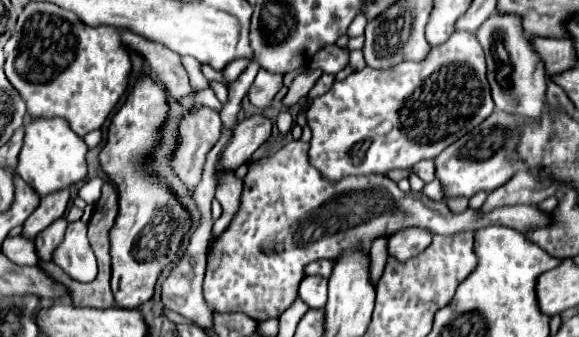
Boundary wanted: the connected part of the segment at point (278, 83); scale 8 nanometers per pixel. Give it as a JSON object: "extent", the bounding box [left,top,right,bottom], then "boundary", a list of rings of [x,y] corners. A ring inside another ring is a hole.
{"extent":[248,69,282,109],"boundary":[[[260,69],[248,91],[248,99],[252,105],[256,105],[260,109],[270,107],[272,97],[278,93],[280,87],[282,87],[282,75],[272,75],[272,73]]]}

